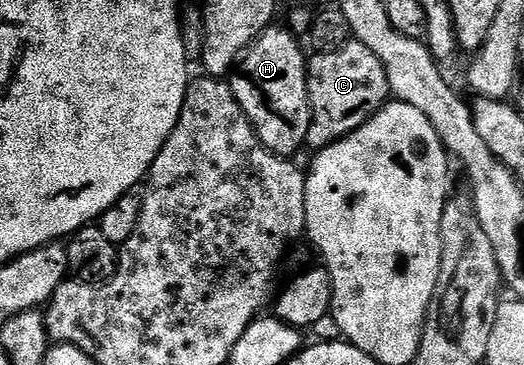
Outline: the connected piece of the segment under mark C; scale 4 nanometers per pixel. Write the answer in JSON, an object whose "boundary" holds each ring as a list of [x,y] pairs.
{"boundary":[[[352,39],[335,51],[314,53],[308,58],[307,95],[311,127],[305,145],[313,151],[325,149],[336,141],[342,141],[348,133],[354,133],[391,97],[387,71],[383,71],[383,63],[379,63],[375,51]]]}

